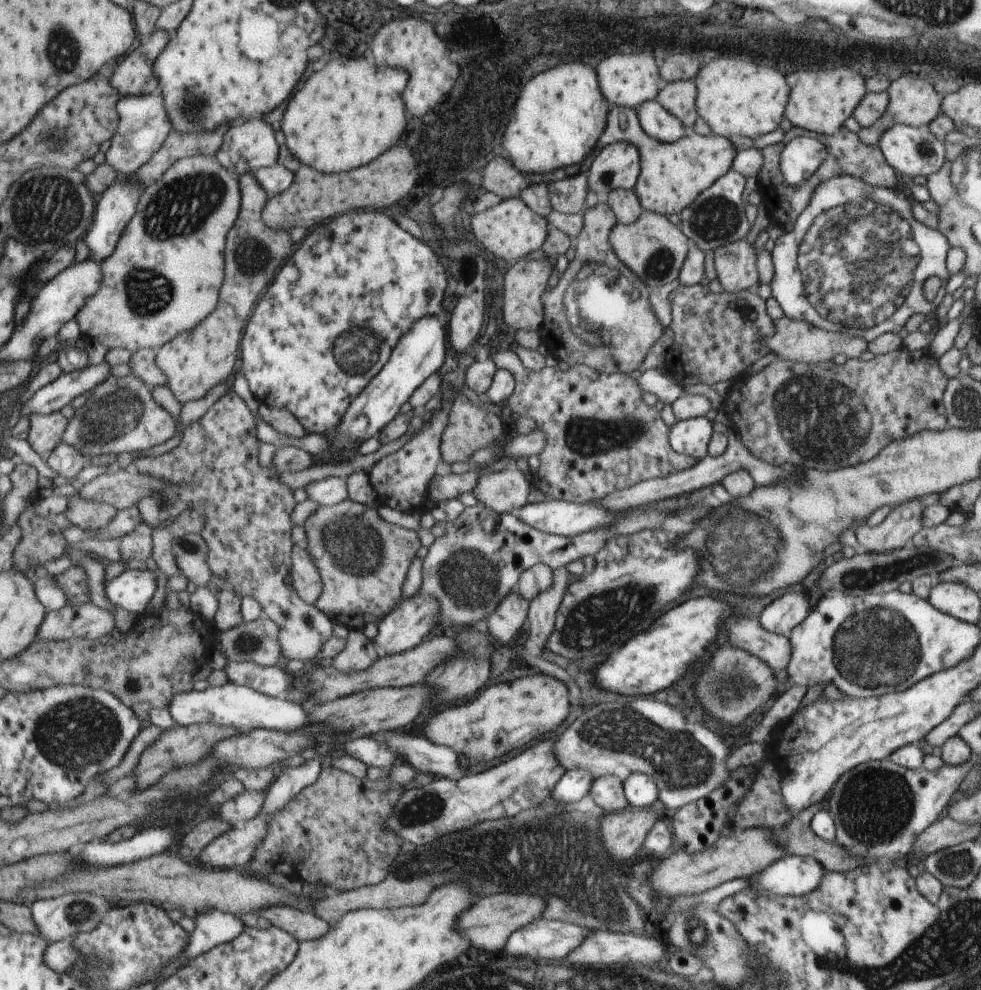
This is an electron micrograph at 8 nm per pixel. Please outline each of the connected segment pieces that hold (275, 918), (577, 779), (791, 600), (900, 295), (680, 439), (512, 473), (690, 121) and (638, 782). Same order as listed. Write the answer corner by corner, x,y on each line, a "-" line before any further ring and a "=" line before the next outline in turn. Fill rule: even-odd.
274,905
260,909
260,916
268,918
276,927
295,935
300,942
313,941
326,936
333,927
312,910
302,910
290,905
=
586,769
566,771
556,783
550,797
554,797
561,805
574,804
590,792
594,779
=
788,592
780,596
777,600
767,601
762,605
761,616
758,618
761,625
770,632
778,633
784,636
790,636
790,630
794,626
799,626
810,616
810,604
808,604
808,598
801,592
=
854,175
831,178
830,181
820,184
814,190
810,204
799,214
799,218
795,222
795,229
791,232
785,232
775,240
774,248
771,251
774,271
771,282
771,296
778,301
788,318
809,322
827,331
847,330
850,336
862,337
868,342
874,341
875,338
884,333
900,332
908,319
914,314
925,314
929,318
930,312
939,306
946,294
945,286
949,280
948,276
950,276
948,269
946,269
947,254
950,247
951,243
948,242
947,235
942,234
937,228
933,229
919,223
914,218
910,200
904,196
904,193
898,192
898,188
891,189
869,185
860,177
-
930,276
938,276
942,281
940,290
933,302
928,302
924,295
924,282
=
705,416
676,421
671,428
671,446
680,454
701,460
708,455
710,436
712,424
=
512,465
508,469
479,476
473,494
488,508
509,513
527,503
529,490
530,484
524,473
=
686,79
665,83
656,101
691,131
698,116
696,99
697,86
693,79
=
635,773
629,776
623,782
623,789
631,808
650,808
659,799
656,781
644,773

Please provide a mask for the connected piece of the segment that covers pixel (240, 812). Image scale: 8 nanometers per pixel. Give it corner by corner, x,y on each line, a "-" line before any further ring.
245,790
235,799
226,801
220,808
220,814
233,828
243,826
263,811
266,794
268,792

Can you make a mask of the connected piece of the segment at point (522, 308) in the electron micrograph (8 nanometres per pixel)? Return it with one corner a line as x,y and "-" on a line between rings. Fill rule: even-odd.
543,257
537,260
518,260
510,264
510,268
503,276
505,323
513,330
538,331
542,328
545,317
543,294
548,287
548,278
552,276
556,265
556,258

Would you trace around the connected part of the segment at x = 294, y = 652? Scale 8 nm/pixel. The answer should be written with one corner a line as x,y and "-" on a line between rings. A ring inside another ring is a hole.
231,391
230,393
224,395
211,409
202,420
197,420
193,422
190,426
186,427
183,440
178,447
170,451
169,453
164,453
163,456
159,457
149,457
148,454
139,454
137,451
134,455
137,459
135,467
143,471
144,474
150,476
156,476
156,478
164,479
166,482
172,484
166,492
160,492
162,496
166,496
172,502
176,502
179,499
191,505
191,509
200,512
205,517
205,528
202,531
202,535
208,541
211,546
211,552
209,554
209,563
212,570
216,576
222,578
222,582
229,581
239,592
242,598
246,597
256,597
256,600
260,601
266,615
274,619
282,628
281,642
283,646
283,654
288,659
300,659
300,660
314,660
321,657
323,652
323,646
334,636
334,623
335,621
331,618
329,614
326,614
322,609
319,609
317,605
310,604
306,602
298,592
295,587
295,581
293,578
293,568
295,565
295,560
293,558
295,544
292,542
294,538
294,528
296,528
295,520
293,519
293,514
296,508
298,508
298,502
296,502
296,496
294,496
294,490
284,484
280,480
280,473
282,473
279,468
274,464
271,467
262,466
260,462
260,438
258,438
258,422
256,422
256,416
254,412
248,408
246,400
239,396
238,394

